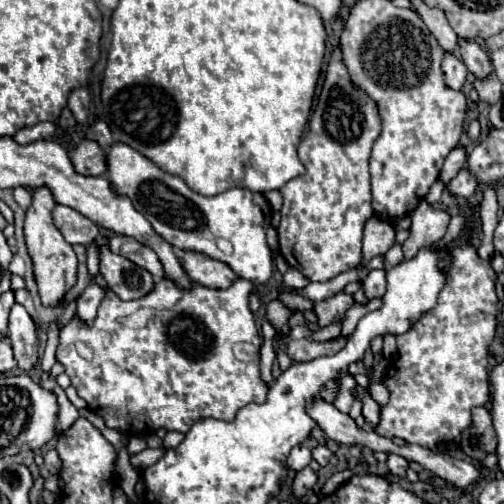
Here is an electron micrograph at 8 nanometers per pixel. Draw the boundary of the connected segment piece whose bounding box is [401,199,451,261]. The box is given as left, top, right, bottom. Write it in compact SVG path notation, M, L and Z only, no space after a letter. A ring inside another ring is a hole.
M425 199L417 209L411 213L411 227L409 227L409 239L401 245L403 247L403 259L413 259L419 249L433 245L435 241L441 241L447 225L449 225L449 215L441 209L435 209L429 205Z

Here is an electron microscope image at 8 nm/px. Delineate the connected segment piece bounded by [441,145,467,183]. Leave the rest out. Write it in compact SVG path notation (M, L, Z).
M457 145L457 147L445 157L445 165L443 165L443 169L441 169L441 181L447 183L451 177L455 177L457 171L465 165L465 159L467 159L465 147L463 147L463 145Z

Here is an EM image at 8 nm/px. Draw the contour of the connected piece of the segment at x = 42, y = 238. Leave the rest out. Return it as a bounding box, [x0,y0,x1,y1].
[25,187,77,307]

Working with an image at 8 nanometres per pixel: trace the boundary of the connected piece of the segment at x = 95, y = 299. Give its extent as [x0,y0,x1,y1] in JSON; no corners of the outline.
[77,283,105,325]

